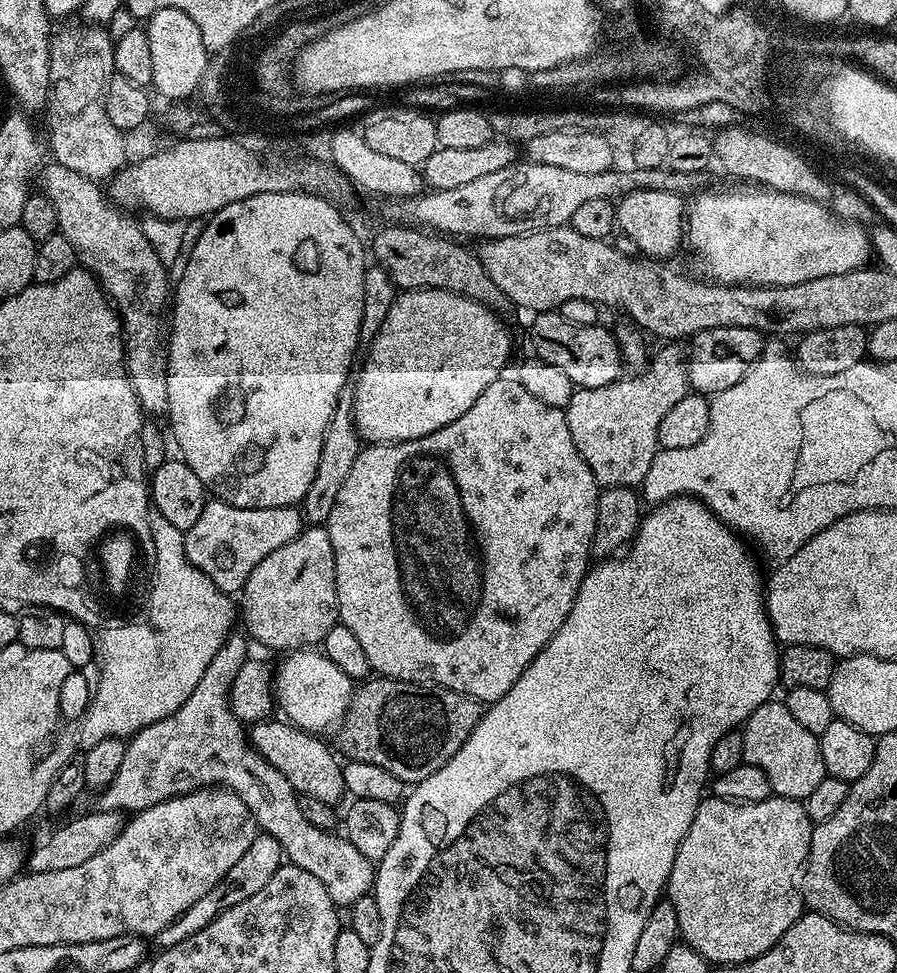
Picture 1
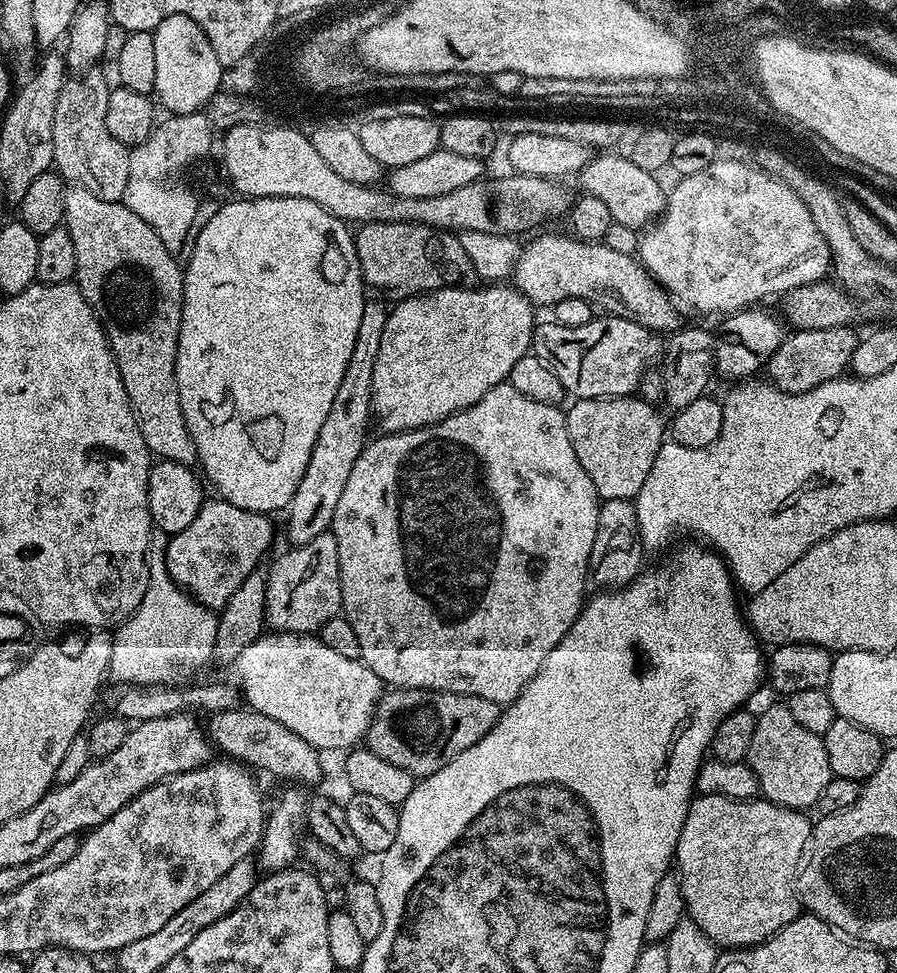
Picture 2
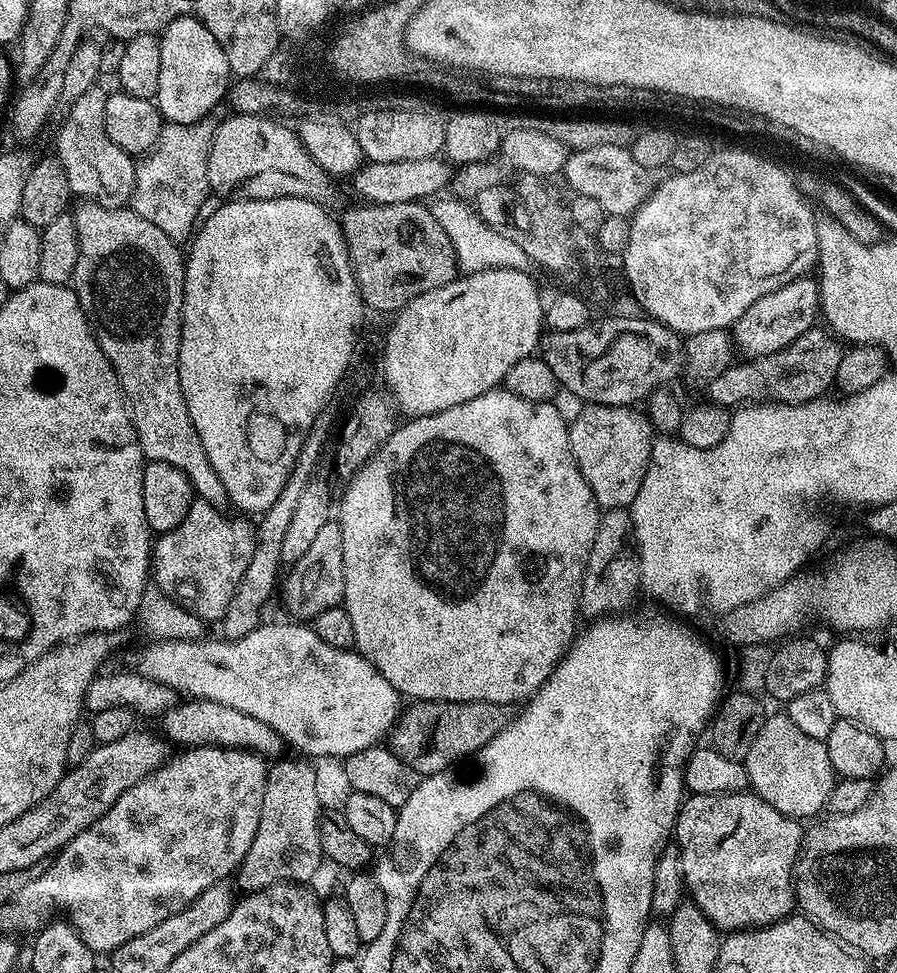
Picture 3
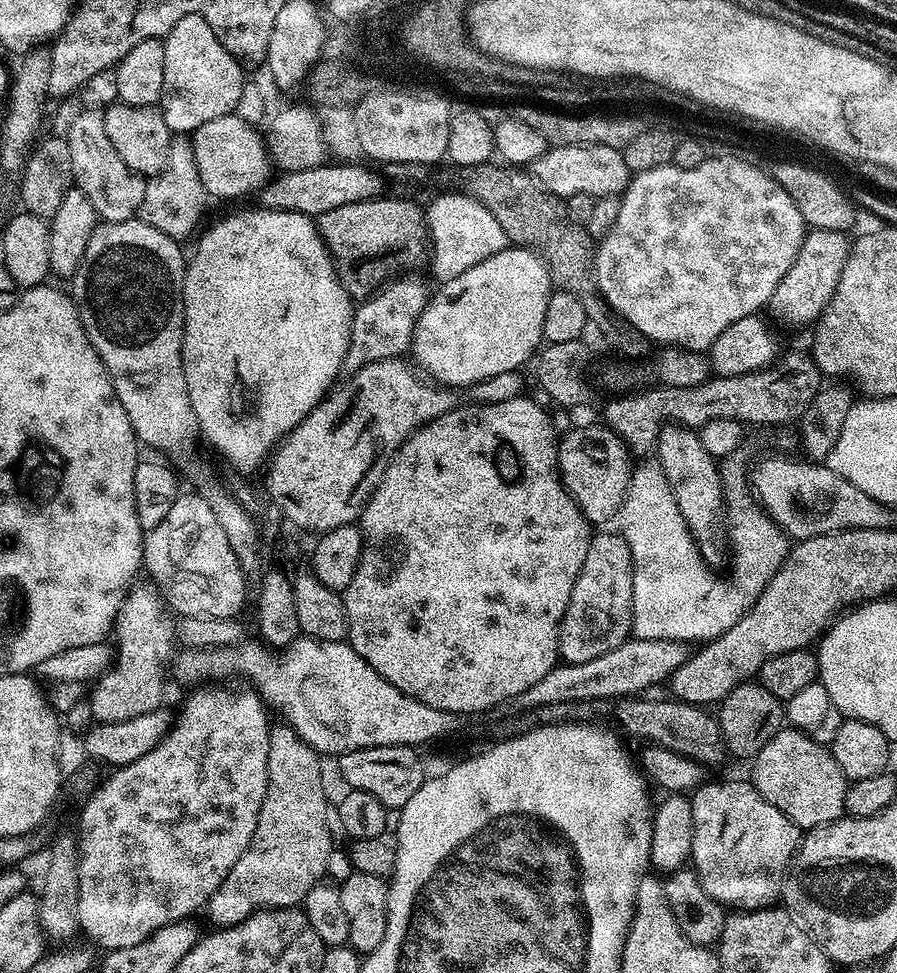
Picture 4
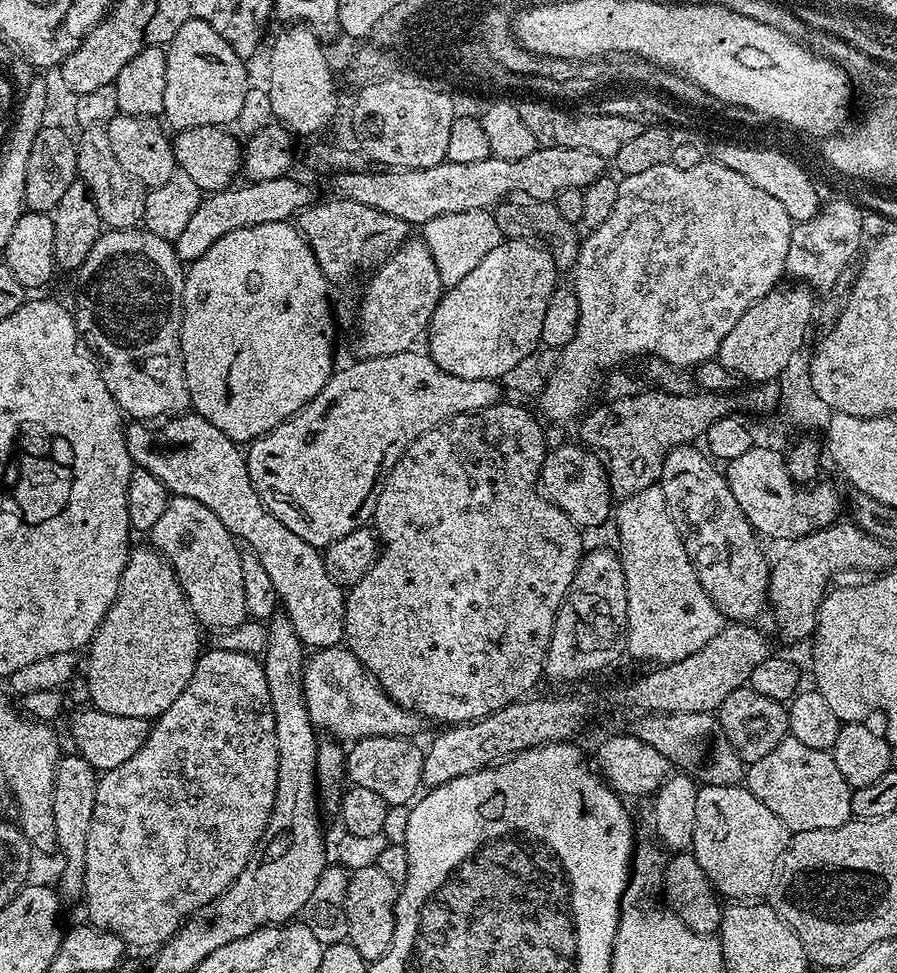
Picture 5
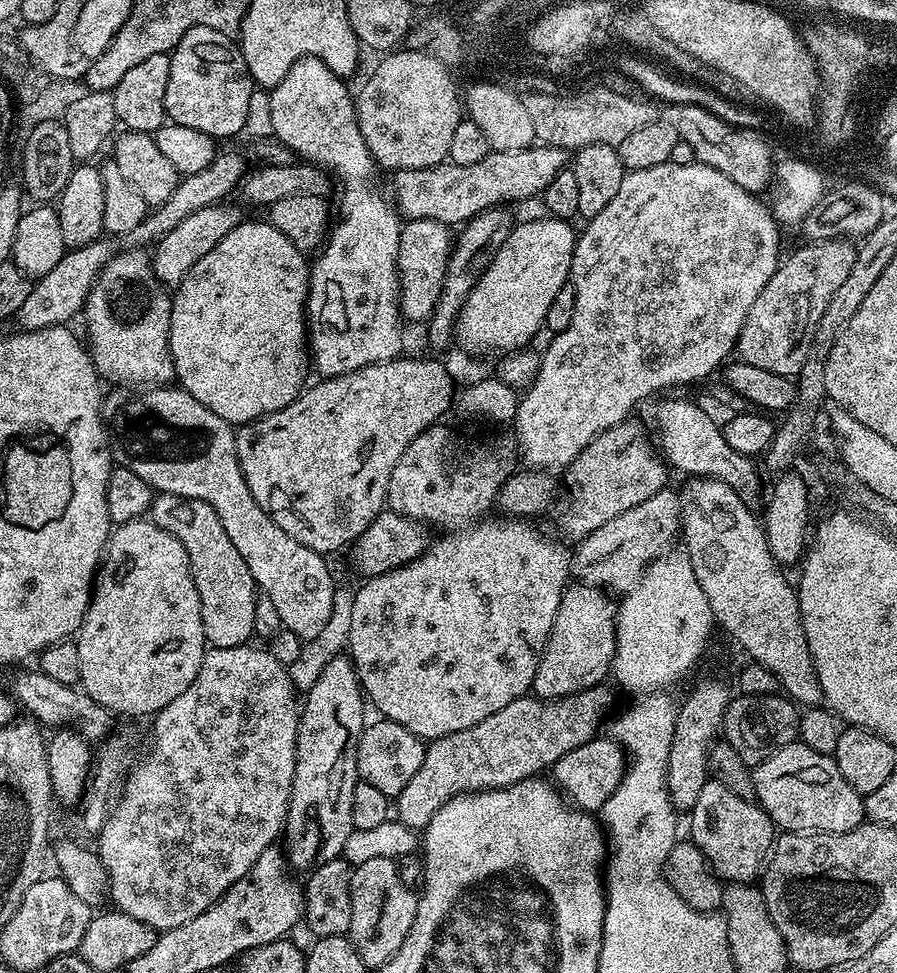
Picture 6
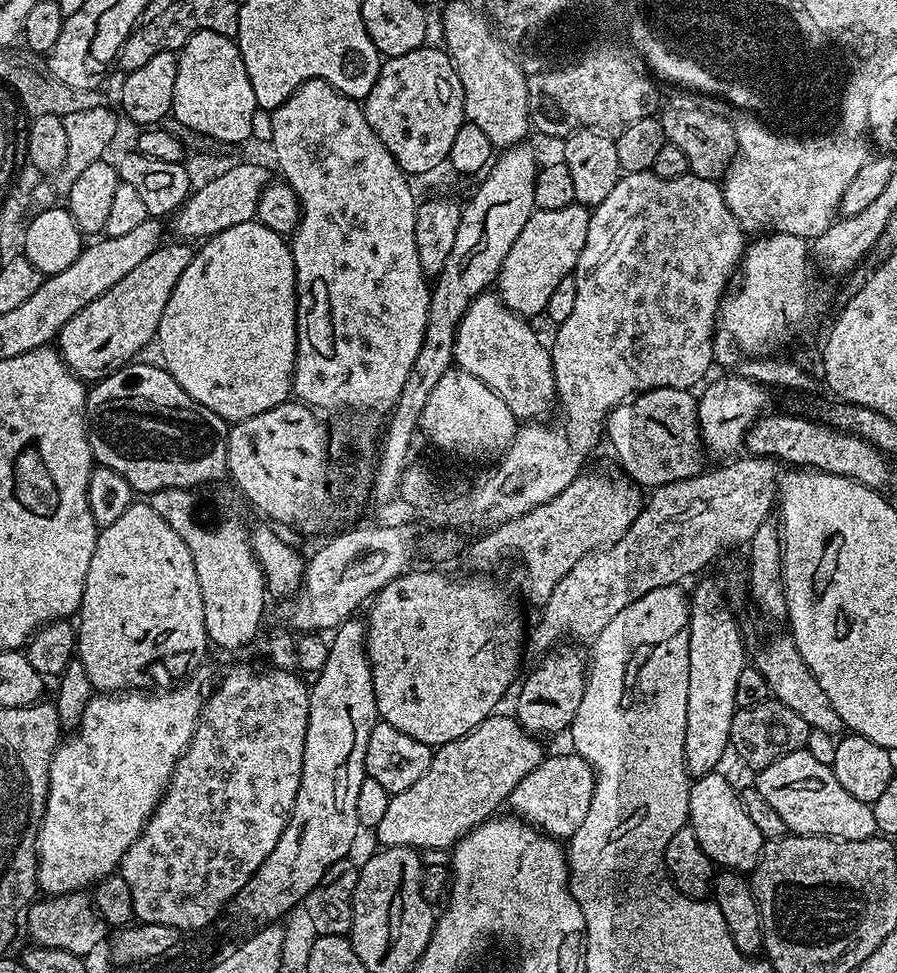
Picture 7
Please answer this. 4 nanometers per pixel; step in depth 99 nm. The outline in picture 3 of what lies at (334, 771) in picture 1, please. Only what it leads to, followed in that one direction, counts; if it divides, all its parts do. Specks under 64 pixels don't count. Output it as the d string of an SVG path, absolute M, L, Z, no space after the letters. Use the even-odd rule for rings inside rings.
M184 698L172 708L166 709L159 717L158 723L164 731L163 739L173 745L180 744L176 746L247 748L265 758L279 757L283 753L280 751L285 751L286 748L284 739L274 730L270 730L266 722L258 722L258 718L250 718L250 714L242 714L242 710L234 710L234 706L222 706L222 702Z

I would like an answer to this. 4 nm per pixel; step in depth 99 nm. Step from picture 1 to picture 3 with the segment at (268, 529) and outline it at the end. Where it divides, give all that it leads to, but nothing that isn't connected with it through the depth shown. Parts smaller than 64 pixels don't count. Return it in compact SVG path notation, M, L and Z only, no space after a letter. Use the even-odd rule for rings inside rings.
M193 499L182 522L174 530L163 533L152 549L150 576L160 587L157 589L202 622L223 621L252 553L253 529L249 525L247 528L244 524L234 524L223 516L210 502Z

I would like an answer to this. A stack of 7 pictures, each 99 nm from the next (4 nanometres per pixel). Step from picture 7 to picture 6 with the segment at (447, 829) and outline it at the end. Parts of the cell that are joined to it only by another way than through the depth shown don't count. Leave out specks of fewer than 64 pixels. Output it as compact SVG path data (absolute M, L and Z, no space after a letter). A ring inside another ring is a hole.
M608 686L584 688L572 696L559 698L537 698L529 694L520 696L510 706L502 706L498 714L490 714L490 718L482 718L478 726L470 726L466 730L458 730L449 736L431 741L425 747L422 766L418 766L414 778L406 782L406 790L402 790L394 798L395 819L413 830L423 830L438 814L438 810L448 800L462 796L465 792L487 792L490 788L509 788L523 780L539 777L543 770L551 769L570 750L578 750L586 742L597 739L600 719L608 712L612 704L612 692Z

